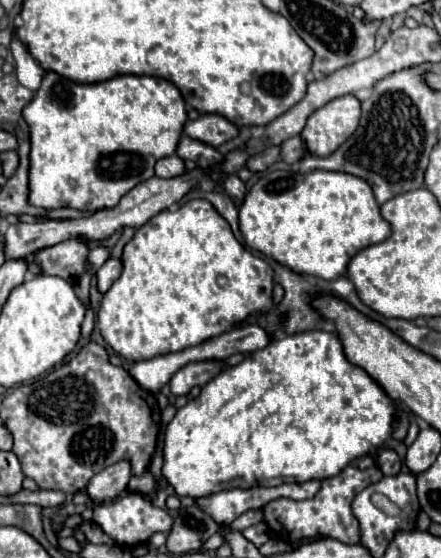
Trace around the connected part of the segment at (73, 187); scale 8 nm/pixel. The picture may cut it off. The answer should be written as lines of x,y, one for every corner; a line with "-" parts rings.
53,71
45,73
33,101
23,109
23,117
31,131
31,205
45,209
73,207
81,211
115,207
131,187
151,179
155,163
175,153
183,123
187,123
183,95
165,79
119,75
95,85
77,85

